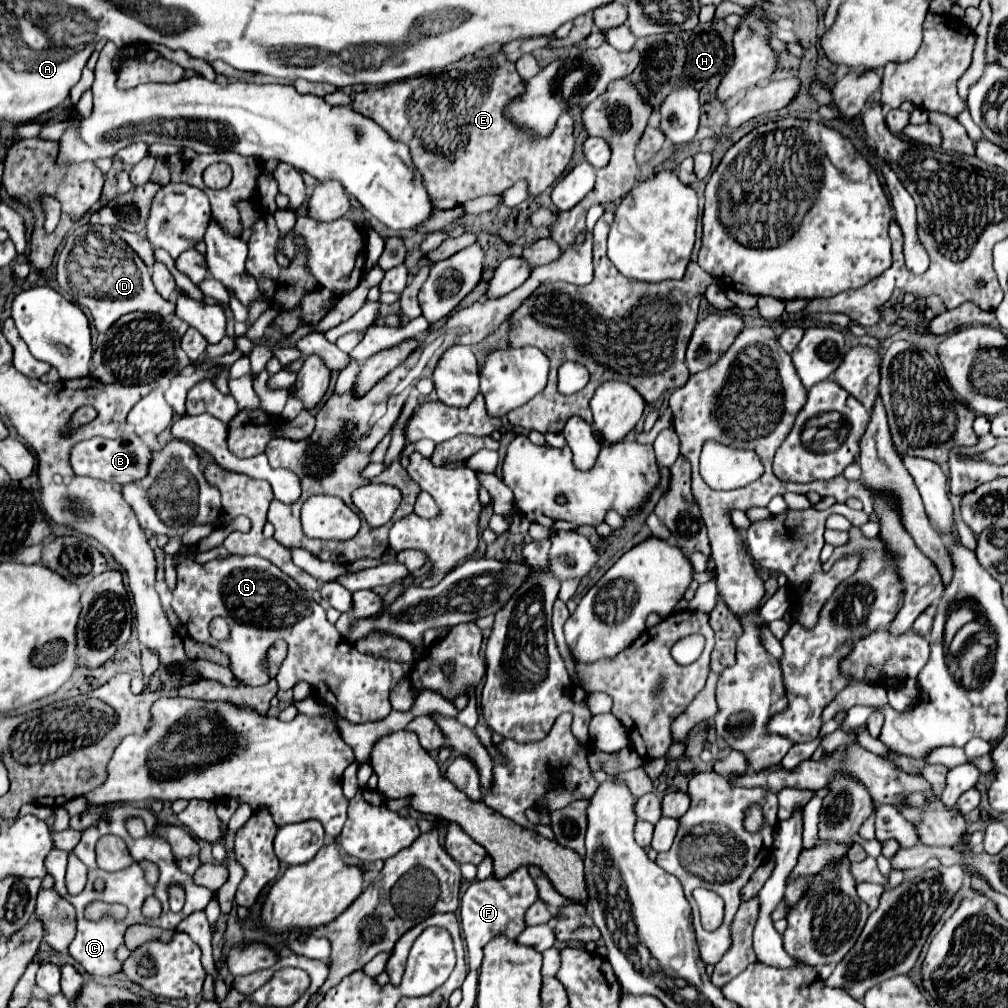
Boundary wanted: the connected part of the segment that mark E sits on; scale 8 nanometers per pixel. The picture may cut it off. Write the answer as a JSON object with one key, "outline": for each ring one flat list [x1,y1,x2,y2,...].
{"outline":[[498,50,492,56,492,66,484,66,476,72,466,70,448,70,434,78,418,78,418,80,402,80,392,82,382,88,370,88,356,94,352,108,360,114,366,114,376,124,380,124,394,140,408,142,412,150,412,160,420,168,424,186,438,208,454,208,468,200,474,200,484,194,500,194,508,190,518,180,526,178,530,184,530,194,536,196,552,186,568,166,574,150,572,136,572,116,570,112,560,114,556,128,546,138,536,138,524,130,518,130,508,118,504,118,504,108,524,94,524,82,516,72,516,66,506,60,506,56]]}

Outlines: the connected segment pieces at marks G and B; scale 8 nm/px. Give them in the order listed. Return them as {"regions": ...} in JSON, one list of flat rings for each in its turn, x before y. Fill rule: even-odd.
{"regions":[[[230,556,226,560,210,560,206,564,198,564,196,560,186,560,178,566,178,584,172,592,172,608,178,614,180,622,184,622,192,640,210,644,222,650,230,658,230,670,236,680,244,686,264,686,270,676,264,672,262,662,266,658,268,646,276,638,288,638,288,658,282,662,280,672,276,674,276,682,280,690,290,690,296,682,306,680,320,698,336,708,348,722,376,722,390,714,388,694,394,686,394,678,390,674,390,662,384,658,374,658,368,654,360,654,354,644,342,640,338,630,326,620,326,612,320,604,314,602,312,594,302,590,292,578,288,578,280,568,272,566,272,562,258,556],[222,616,230,622,232,634,226,642,216,642,210,636,212,618]],[[126,432,126,436,118,440,108,438,92,438,76,444,70,454,70,462,76,474,98,478,104,482,110,482,112,486,124,486,128,482,142,480,148,474,148,466,152,460,152,446,148,446,140,436,134,432]]]}

